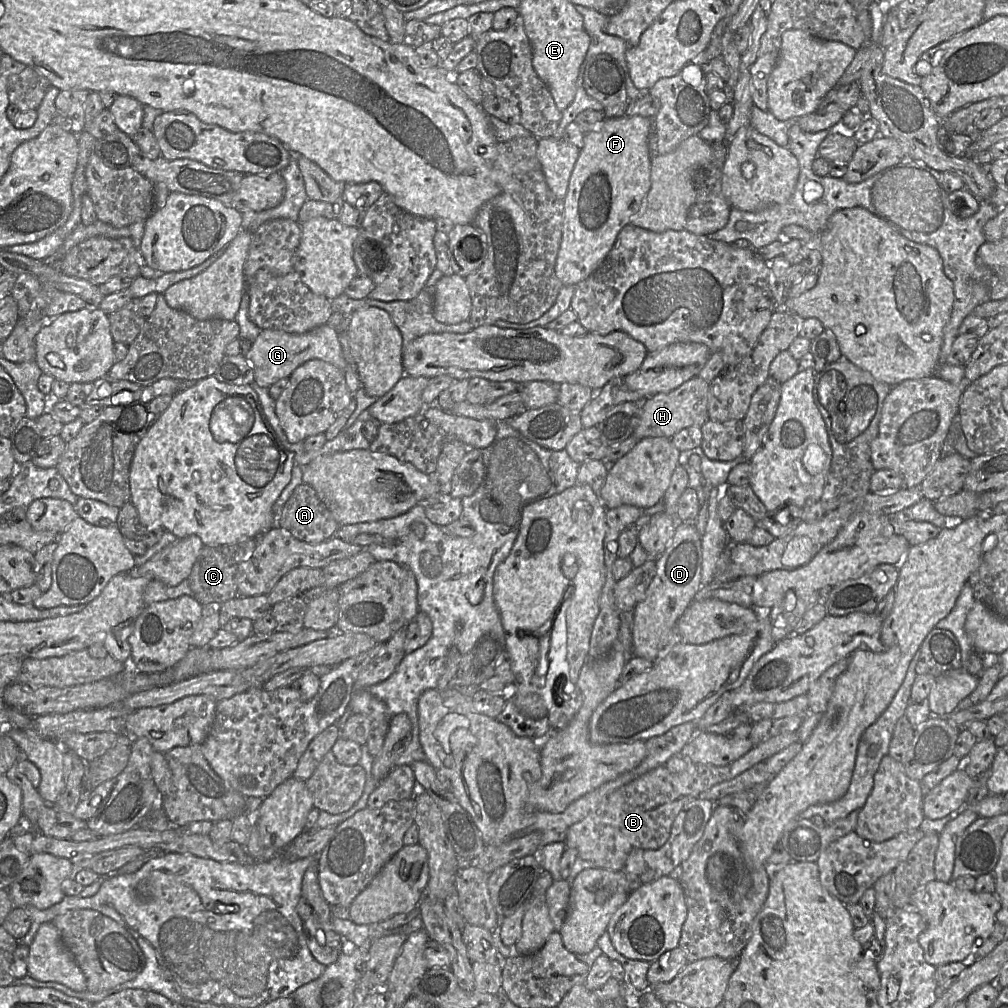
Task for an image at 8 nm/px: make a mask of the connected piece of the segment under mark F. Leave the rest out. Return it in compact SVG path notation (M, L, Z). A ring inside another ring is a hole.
M642 116L605 118L595 129L584 135L584 146L572 171L564 198L562 240L555 263L555 275L563 286L576 286L603 263L619 232L643 209L651 188L651 154L648 140L653 131L653 119Z

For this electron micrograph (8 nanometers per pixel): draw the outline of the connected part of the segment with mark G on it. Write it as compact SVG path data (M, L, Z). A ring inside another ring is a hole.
M328 323L302 334L274 329L262 330L245 357L254 370L254 382L264 388L269 388L282 378L288 378L297 367L308 360L320 359L342 371L348 366L343 356L339 334Z

